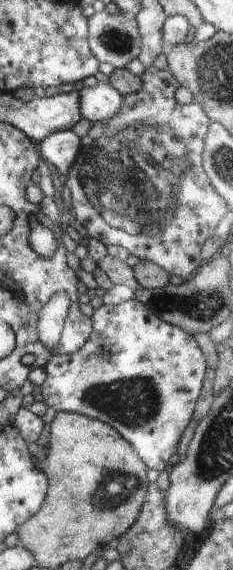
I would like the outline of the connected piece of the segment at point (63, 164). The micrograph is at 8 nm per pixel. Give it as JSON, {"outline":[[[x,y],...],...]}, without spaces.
{"outline":[[[70,129],[50,135],[40,145],[40,151],[44,160],[50,166],[54,166],[60,172],[69,176],[81,157],[84,145],[84,138],[74,129]]]}

